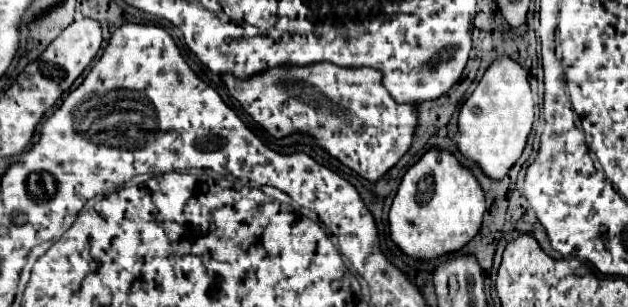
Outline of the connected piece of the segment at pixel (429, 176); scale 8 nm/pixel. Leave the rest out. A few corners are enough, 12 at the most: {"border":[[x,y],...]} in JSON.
{"border":[[426,151],[402,177],[390,237],[432,259],[464,247],[486,211],[476,175]]}

